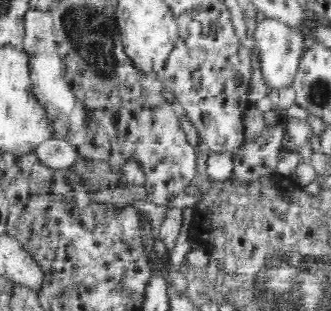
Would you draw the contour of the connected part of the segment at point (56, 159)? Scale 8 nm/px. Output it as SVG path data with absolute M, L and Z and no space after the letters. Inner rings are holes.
M54 136L40 143L34 153L40 159L40 164L54 170L68 170L78 160L76 148L64 140L56 140Z

